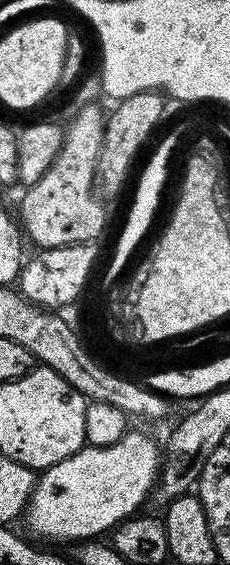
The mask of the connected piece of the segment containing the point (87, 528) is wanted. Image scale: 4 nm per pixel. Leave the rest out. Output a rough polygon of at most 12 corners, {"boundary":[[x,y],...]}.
{"boundary":[[160,444],[85,445],[36,478],[43,539],[110,532],[148,502]]}

